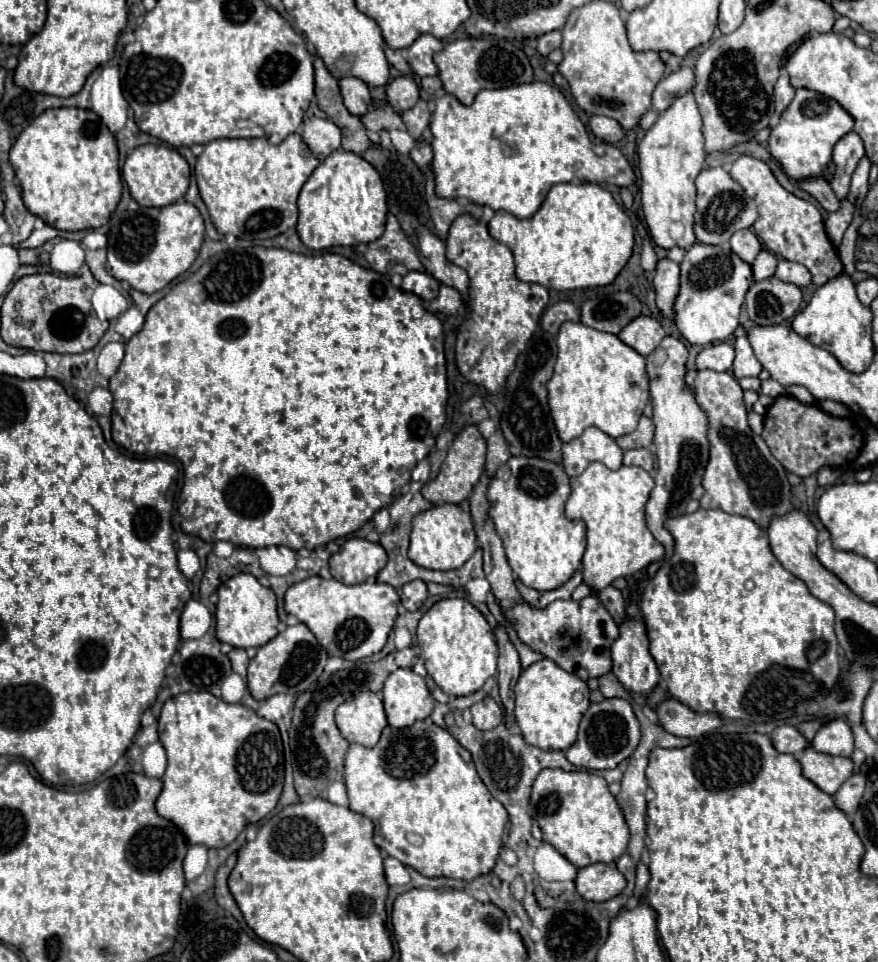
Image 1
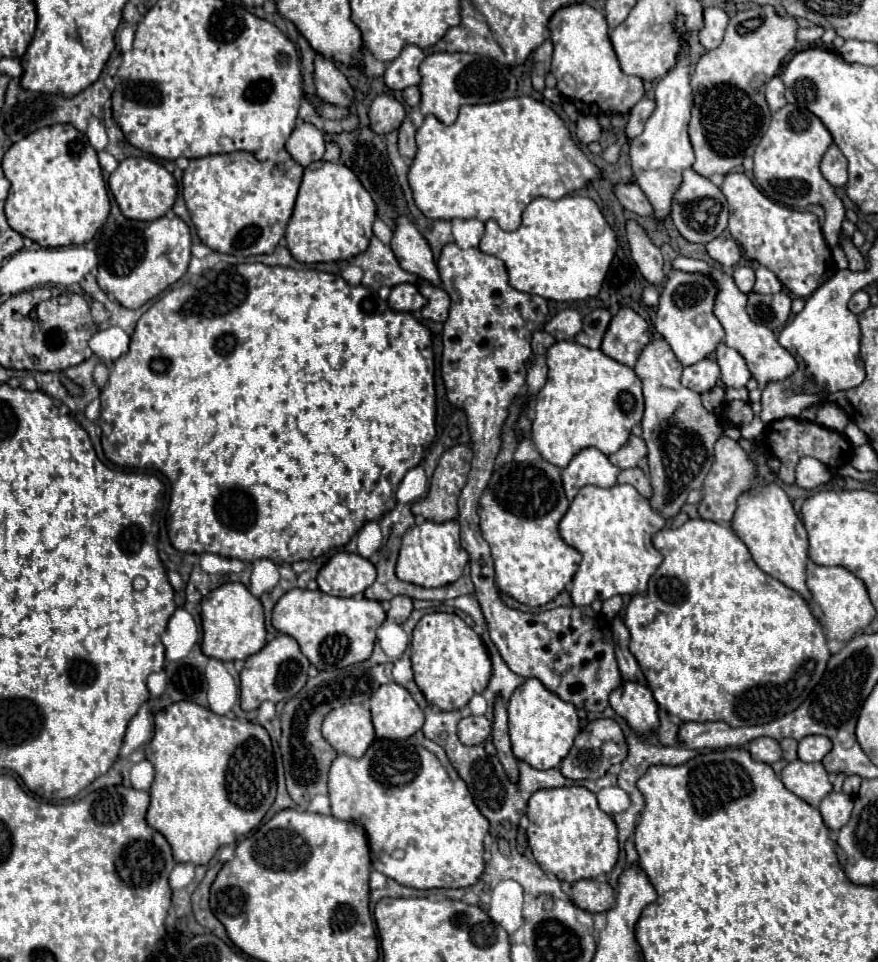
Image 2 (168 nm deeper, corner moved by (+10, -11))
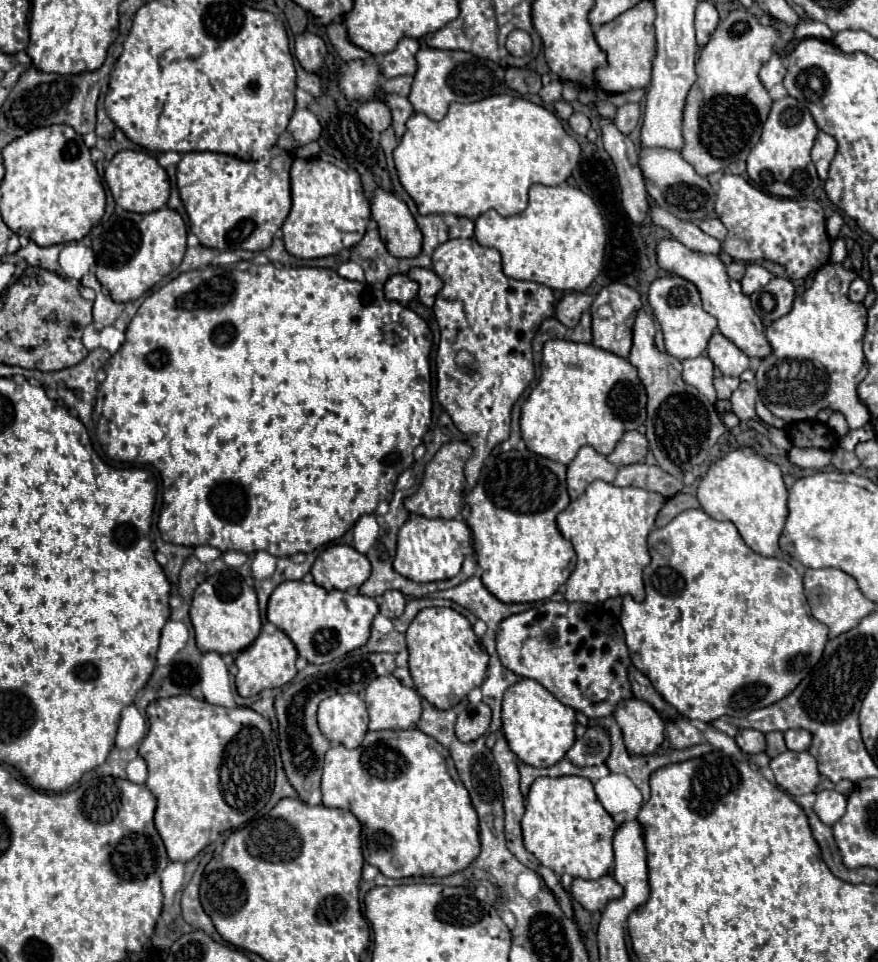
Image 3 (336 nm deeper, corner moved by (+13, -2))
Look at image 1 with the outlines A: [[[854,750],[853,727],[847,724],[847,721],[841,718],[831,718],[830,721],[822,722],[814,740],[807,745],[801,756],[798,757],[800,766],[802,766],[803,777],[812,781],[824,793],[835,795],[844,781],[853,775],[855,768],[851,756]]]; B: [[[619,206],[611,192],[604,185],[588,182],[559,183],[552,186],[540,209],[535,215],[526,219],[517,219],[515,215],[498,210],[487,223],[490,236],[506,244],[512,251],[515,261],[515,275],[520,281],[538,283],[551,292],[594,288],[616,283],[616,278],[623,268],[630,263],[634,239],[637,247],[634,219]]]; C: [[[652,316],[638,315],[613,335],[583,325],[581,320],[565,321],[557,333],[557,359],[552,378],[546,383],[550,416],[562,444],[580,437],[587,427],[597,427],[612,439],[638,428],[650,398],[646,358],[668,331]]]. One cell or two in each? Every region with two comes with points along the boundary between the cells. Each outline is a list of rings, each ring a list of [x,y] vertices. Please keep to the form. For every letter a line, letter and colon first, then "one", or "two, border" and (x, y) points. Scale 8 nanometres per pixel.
A: two, border (809, 743), (820, 752), (848, 756), (850, 758)
B: one
C: two, border (616, 336), (630, 346), (644, 358)

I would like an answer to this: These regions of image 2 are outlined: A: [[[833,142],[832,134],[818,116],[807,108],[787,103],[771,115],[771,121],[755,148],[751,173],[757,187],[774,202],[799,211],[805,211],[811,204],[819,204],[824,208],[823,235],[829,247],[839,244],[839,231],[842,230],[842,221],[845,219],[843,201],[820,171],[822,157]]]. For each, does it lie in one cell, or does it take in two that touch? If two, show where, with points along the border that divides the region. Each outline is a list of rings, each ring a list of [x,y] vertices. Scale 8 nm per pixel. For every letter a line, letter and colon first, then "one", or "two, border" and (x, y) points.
A: one

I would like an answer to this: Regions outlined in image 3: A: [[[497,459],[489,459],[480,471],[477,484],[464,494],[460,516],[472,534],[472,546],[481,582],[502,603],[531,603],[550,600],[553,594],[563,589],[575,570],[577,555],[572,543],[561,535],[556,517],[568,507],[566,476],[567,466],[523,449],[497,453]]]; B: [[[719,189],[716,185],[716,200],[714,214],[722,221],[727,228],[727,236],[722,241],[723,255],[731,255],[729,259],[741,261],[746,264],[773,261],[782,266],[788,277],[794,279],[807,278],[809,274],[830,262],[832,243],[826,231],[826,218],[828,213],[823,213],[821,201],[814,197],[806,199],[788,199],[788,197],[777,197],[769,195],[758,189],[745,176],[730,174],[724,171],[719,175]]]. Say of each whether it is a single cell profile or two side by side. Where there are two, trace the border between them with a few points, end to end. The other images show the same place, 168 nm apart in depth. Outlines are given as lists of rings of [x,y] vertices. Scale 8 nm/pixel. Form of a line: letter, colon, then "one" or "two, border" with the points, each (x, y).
A: one
B: one

